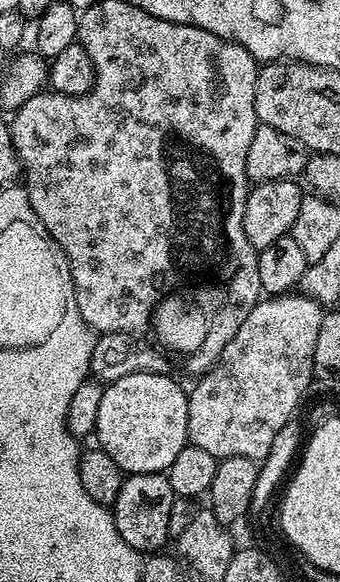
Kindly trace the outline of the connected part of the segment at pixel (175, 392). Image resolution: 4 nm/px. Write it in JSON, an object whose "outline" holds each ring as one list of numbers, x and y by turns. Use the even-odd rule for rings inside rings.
{"outline":[[137,372,104,386,101,409,97,409,94,438,127,475,166,472,173,465,177,453,188,446,189,395,171,378,170,374]]}

